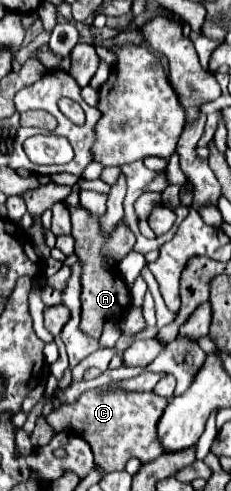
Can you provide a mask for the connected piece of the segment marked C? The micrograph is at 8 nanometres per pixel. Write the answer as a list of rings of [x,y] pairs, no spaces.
[[[94,388],[84,392],[76,402],[64,404],[46,416],[46,422],[54,432],[70,430],[82,436],[94,454],[94,464],[100,474],[124,470],[130,458],[138,458],[142,464],[156,460],[164,450],[158,438],[152,438],[156,424],[166,408],[168,400],[154,392],[128,392],[122,388]]]

